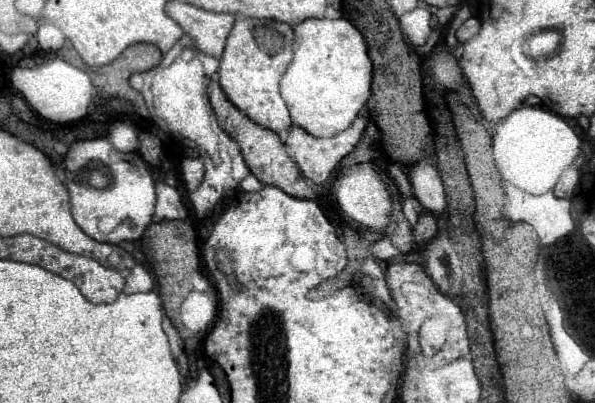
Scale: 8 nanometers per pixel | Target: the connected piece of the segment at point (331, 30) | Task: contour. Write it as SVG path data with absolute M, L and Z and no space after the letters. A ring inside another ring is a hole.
M309 18L295 26L293 62L281 80L281 96L297 126L311 136L335 136L353 124L370 94L371 60L363 36L349 20Z

